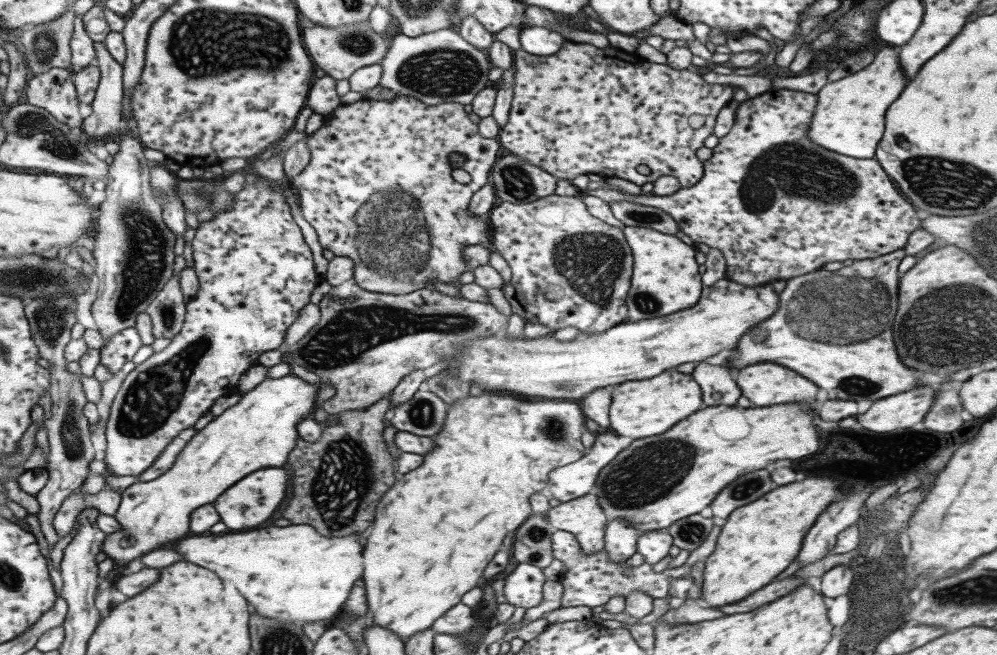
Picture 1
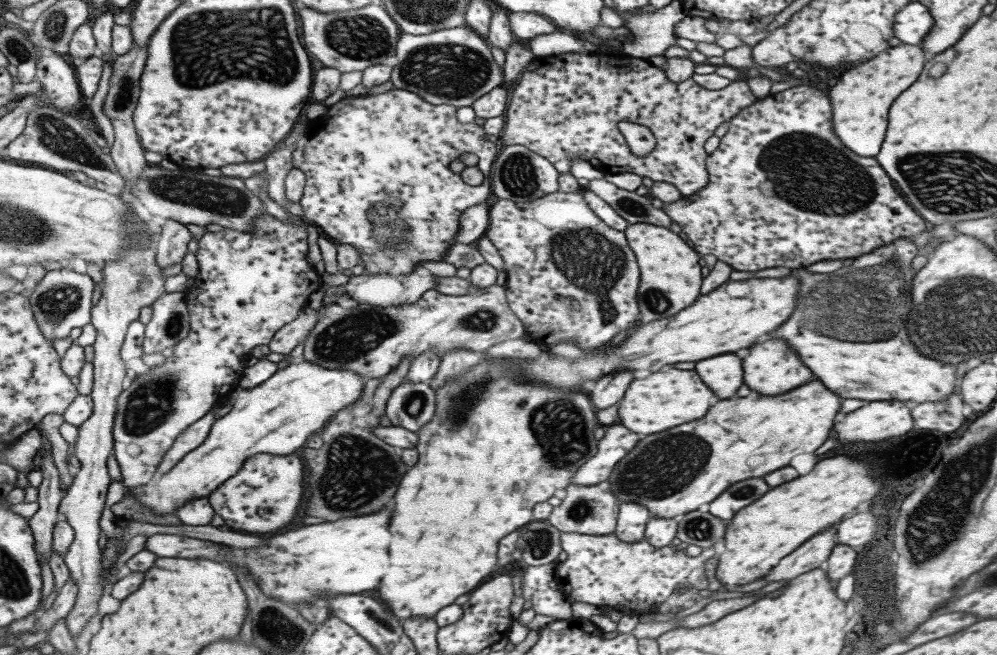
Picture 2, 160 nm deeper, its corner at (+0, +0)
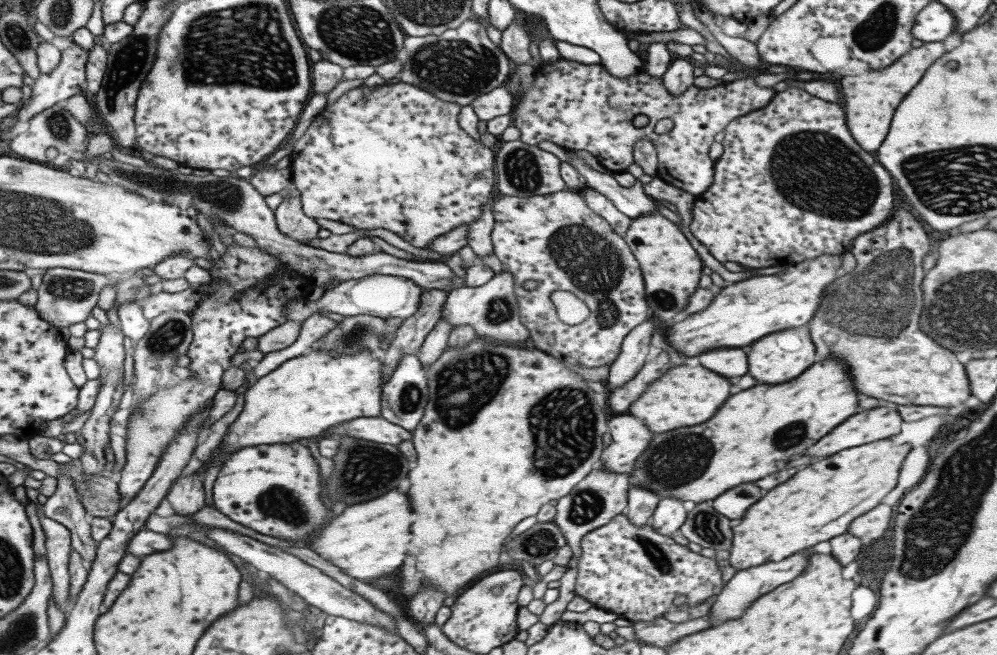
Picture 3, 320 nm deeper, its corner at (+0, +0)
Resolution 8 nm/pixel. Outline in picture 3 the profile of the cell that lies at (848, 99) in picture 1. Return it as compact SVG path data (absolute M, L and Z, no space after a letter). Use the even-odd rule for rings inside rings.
M941 42L915 43L905 54L895 59L889 66L881 70L867 70L865 74L857 76L843 76L839 78L839 90L843 96L845 120L853 140L867 152L873 152L883 142L889 120L893 116L895 106L901 98L919 82L923 72L941 56L945 48Z

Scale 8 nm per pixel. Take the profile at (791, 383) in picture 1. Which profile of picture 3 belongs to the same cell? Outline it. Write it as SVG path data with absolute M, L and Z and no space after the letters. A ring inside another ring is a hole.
M802 325L801 327L772 332L751 343L749 352L746 354L747 373L758 383L781 384L799 376L803 370L809 368L819 358L815 345L810 339L808 328Z

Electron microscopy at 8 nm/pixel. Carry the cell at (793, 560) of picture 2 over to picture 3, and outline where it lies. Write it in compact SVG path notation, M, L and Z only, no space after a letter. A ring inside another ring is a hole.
M801 550L779 562L766 562L760 566L753 566L735 571L735 574L722 586L719 594L714 596L714 601L708 610L710 626L717 626L726 620L739 618L743 611L757 600L759 596L771 592L775 587L793 580L807 566L808 551Z

